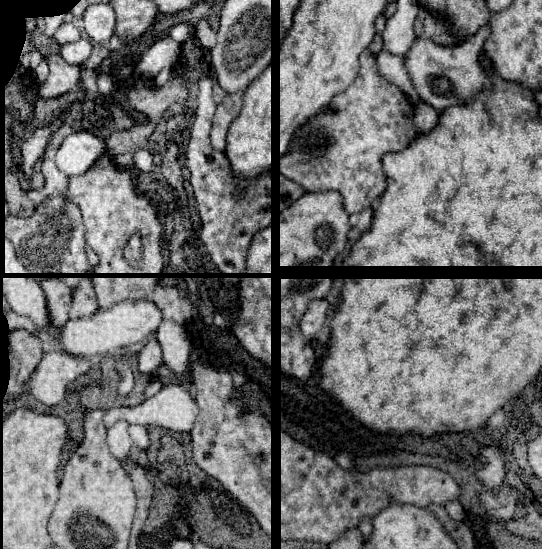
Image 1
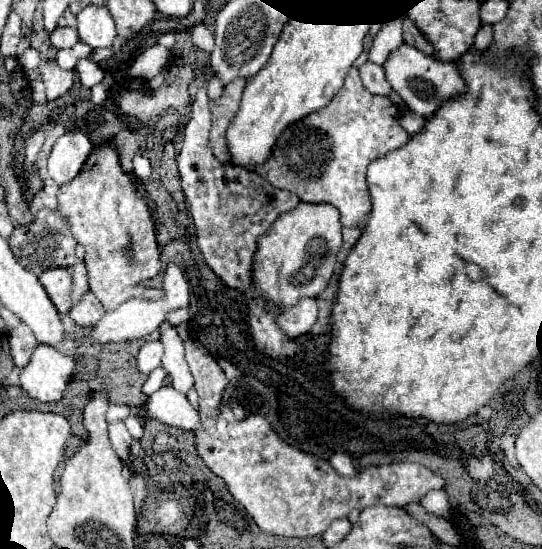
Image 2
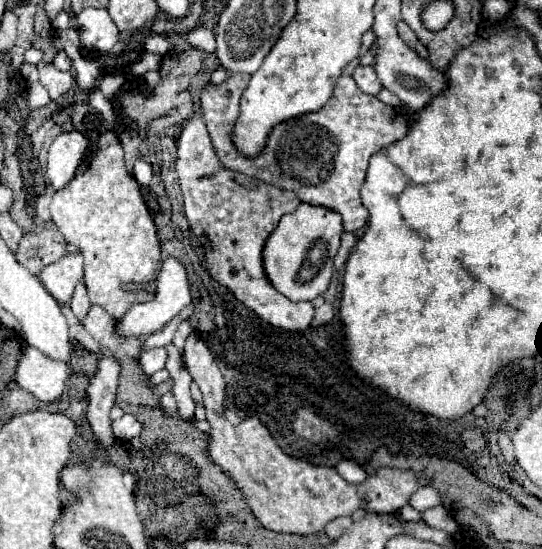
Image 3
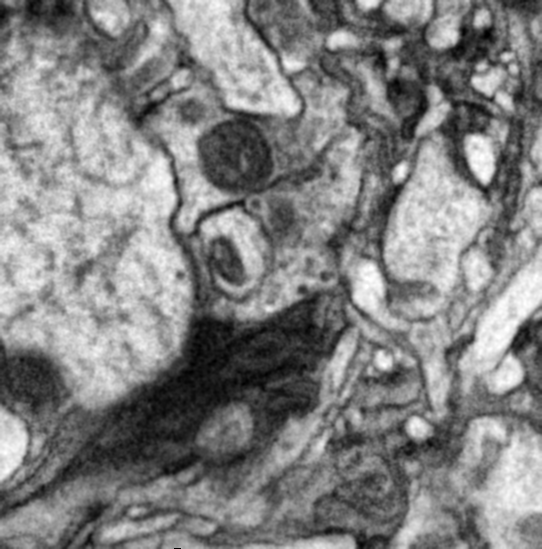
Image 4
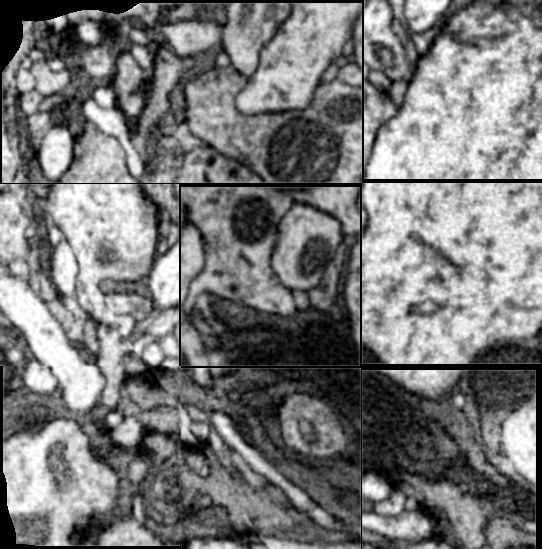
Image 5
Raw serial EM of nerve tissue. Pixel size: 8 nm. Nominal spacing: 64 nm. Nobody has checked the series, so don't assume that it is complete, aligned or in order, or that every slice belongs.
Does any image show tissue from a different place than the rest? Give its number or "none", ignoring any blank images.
none

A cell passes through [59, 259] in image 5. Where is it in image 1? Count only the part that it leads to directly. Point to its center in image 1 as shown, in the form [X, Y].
[59, 294]

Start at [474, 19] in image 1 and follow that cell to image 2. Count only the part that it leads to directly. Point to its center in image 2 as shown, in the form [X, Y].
[450, 23]

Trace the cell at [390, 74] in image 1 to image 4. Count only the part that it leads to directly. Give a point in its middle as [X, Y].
[182, 77]

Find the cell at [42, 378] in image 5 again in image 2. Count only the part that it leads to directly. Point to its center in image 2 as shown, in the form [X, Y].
[45, 377]

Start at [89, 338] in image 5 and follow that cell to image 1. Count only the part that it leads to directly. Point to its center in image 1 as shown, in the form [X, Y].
[52, 242]

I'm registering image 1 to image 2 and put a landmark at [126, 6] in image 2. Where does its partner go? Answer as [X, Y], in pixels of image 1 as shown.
[130, 4]

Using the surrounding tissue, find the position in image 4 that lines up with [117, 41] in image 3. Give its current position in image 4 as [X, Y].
[424, 41]

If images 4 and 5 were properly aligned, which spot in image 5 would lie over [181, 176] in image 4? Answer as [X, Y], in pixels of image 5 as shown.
[356, 173]

